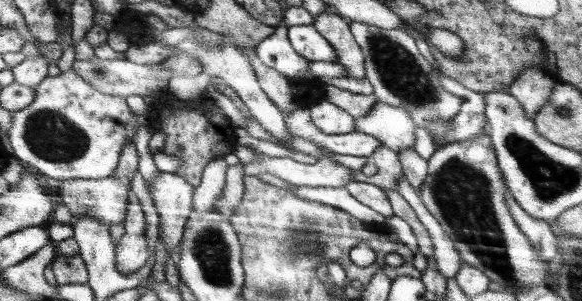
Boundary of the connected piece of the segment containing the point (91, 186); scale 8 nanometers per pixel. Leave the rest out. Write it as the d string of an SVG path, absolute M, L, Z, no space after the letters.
M133 142L127 143L121 151L119 157L117 172L113 176L107 176L96 179L70 179L62 184L60 191L60 201L62 201L70 212L73 214L74 221L81 216L91 216L91 218L99 218L104 223L123 224L127 217L127 197L131 192L131 178L137 172L138 153Z

